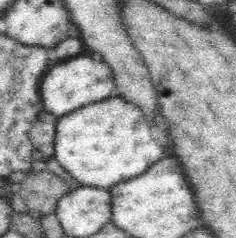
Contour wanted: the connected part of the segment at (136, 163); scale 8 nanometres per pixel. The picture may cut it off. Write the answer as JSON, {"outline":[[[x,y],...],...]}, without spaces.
{"outline":[[[116,96],[60,117],[55,127],[53,154],[78,183],[109,190],[120,181],[144,173],[162,157],[162,149],[152,137],[152,127],[148,127],[140,107]]]}

